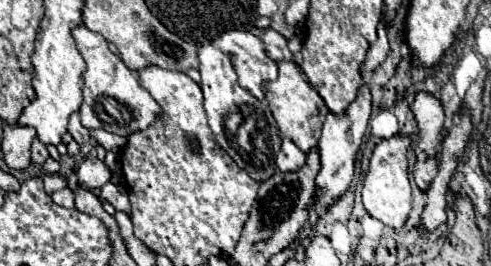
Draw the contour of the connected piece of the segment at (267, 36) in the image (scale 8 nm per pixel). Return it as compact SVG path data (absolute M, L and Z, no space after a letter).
M266 28L260 38L262 38L262 42L266 46L266 54L270 54L270 58L274 58L274 60L292 60L292 54L286 46L286 38L282 34L278 34L272 28Z

